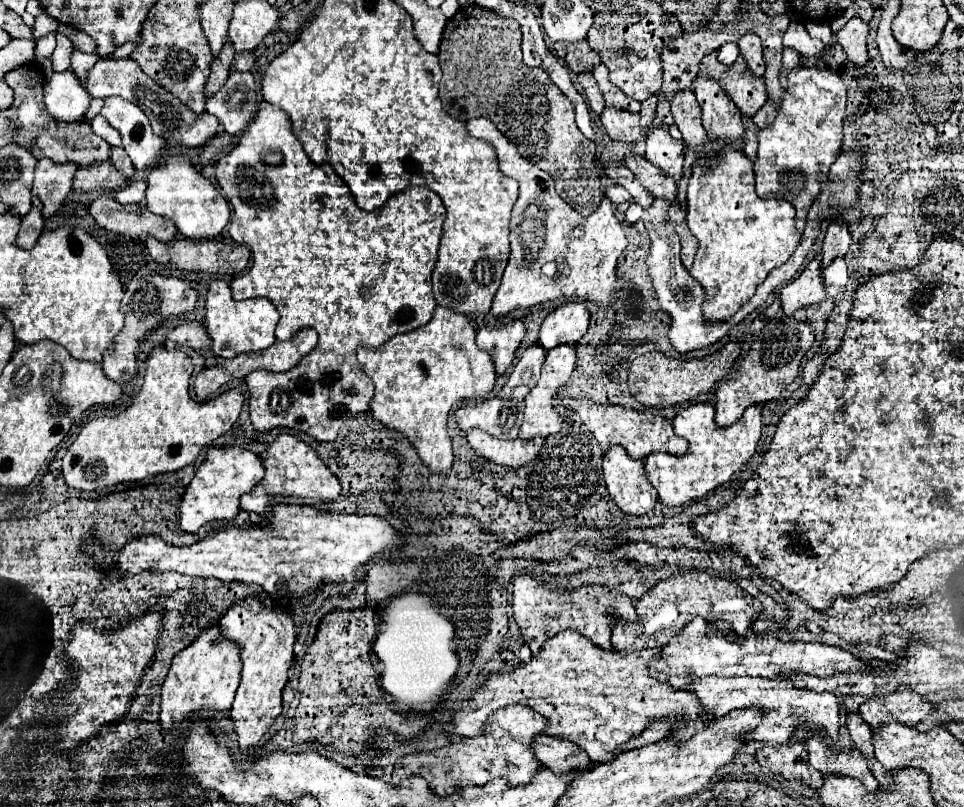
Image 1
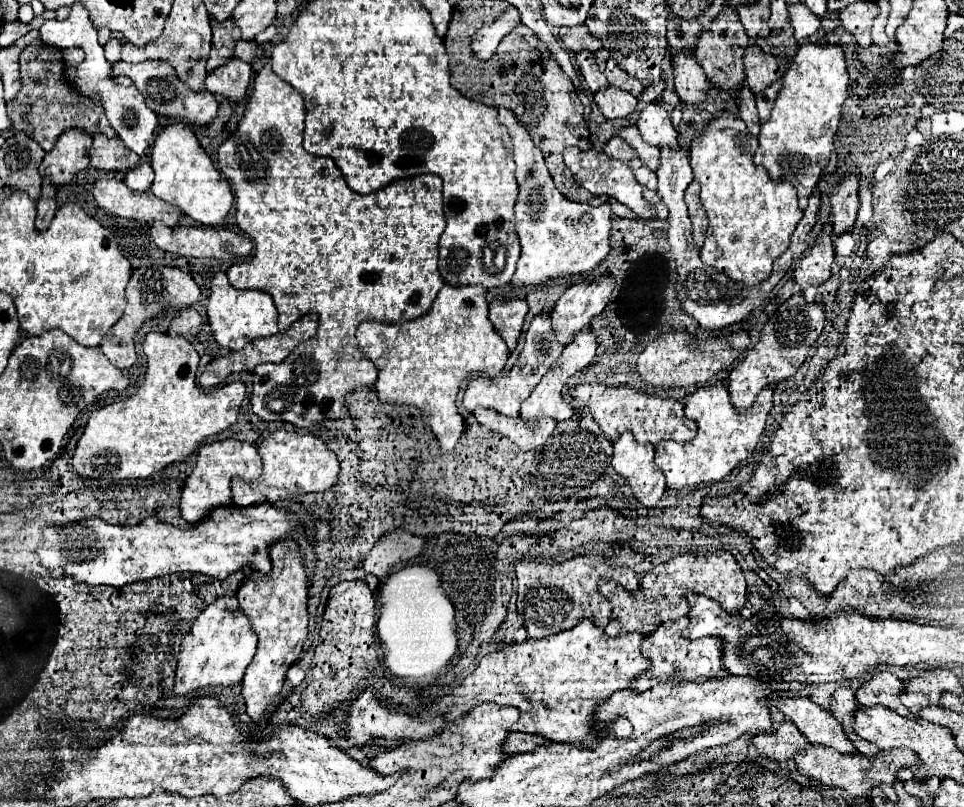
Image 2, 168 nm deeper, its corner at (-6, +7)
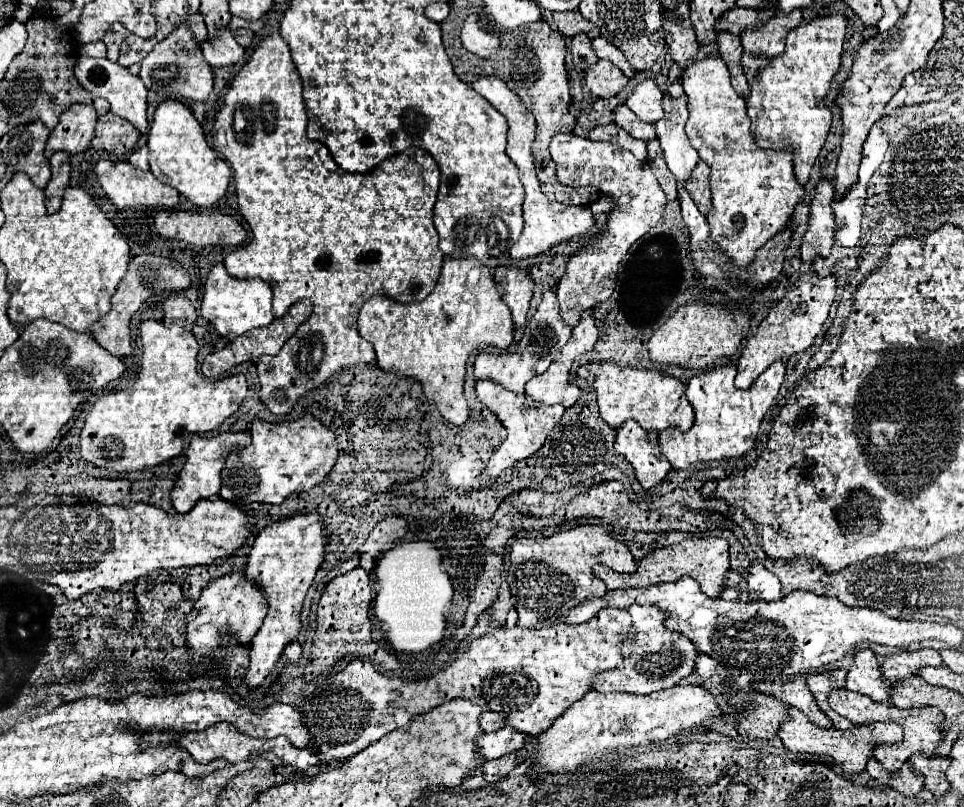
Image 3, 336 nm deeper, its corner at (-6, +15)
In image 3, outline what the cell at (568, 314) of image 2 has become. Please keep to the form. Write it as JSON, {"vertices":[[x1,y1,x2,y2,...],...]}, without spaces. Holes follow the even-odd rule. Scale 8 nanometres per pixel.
{"vertices":[[554,135,550,143,550,155,558,169,558,181,572,187,598,187,606,195,616,199,616,209,608,215,608,225,592,237,590,247,580,249,566,265,564,277,560,277,556,295,560,303,560,317,564,325,576,327,580,321,580,313,592,309,596,303,606,301,616,285,618,263,628,253,632,243,648,233,660,219,666,207,666,195,660,189,650,165,646,161,638,161,630,155,630,151,612,145,590,141,586,137,570,135]]}

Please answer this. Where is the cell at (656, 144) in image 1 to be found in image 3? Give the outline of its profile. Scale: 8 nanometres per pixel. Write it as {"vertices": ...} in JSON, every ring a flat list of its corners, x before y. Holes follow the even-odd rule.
{"vertices":[[652,79,642,81,626,99,626,105,646,123,656,123,662,119,662,93]]}

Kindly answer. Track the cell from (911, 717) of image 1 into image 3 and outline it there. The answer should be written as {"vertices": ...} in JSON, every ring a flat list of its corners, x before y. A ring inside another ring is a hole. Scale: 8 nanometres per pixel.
{"vertices":[[860,647,846,677,846,689,872,697,878,703,890,703,892,685,882,677,882,667,872,649]]}

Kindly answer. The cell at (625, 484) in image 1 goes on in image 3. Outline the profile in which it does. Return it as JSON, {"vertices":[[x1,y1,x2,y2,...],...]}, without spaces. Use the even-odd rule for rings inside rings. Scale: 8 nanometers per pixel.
{"vertices":[[626,421,614,441,614,451,624,455,636,471,636,479,644,489,658,485,670,471,670,463,658,449,658,433,644,431,636,421]]}

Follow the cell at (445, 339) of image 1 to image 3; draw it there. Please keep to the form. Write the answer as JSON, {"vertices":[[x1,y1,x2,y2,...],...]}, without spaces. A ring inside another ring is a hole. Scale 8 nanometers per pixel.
{"vertices":[[444,259,440,279,436,283,436,289,420,303,396,303,392,299,386,299,382,295,374,295,370,301,366,301,358,315,358,331,360,335,374,345,376,361,382,371,398,373,404,377,414,377,420,381,422,391,430,405,438,407,444,421,452,425,464,425,470,417,468,403,462,395,464,387,464,371,468,355,478,349,486,347,498,347,508,349,512,343,512,319,506,303,500,299,498,291,494,289,492,273,488,267,482,267,476,259]]}

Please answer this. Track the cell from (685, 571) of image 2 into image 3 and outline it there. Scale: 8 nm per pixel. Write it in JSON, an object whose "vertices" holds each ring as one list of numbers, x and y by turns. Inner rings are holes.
{"vertices":[[692,537,692,539,684,539,682,543,674,543,674,545,668,545,668,547,662,547,662,549,654,549,650,555,646,555,638,563,638,569,632,575,616,573,616,571,608,569,606,565,594,567,596,577,602,579,608,589,648,587,648,585,678,581,682,575,690,575,692,579,698,581,702,593,706,593,708,597,720,597,720,591,724,589,728,571,730,571,728,543,724,539,718,539,718,537]]}

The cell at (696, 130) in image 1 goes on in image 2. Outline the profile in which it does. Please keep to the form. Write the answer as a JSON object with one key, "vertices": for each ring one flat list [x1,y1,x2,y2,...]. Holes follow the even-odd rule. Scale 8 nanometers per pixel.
{"vertices":[[680,51,672,57,674,65,674,81,676,81,676,93,680,99,688,105,700,105,704,101,704,95,708,91,708,79,702,73,702,67,694,59,690,51]]}

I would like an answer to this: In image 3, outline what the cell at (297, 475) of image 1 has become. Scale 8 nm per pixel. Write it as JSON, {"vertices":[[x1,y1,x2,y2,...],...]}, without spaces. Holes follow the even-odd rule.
{"vertices":[[306,415,296,421,284,421,280,425,270,421,254,421,252,443,240,453,232,453,222,469,220,497,240,507,250,503,280,505,290,493,316,487,336,465,338,447,336,437,320,421]]}

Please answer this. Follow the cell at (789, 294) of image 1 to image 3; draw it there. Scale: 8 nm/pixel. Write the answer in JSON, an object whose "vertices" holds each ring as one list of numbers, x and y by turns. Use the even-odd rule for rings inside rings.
{"vertices":[[820,181,812,199,810,223,804,235,800,255,804,263,814,263,818,257,828,257,834,245,834,211,832,211,834,187,830,181]]}

